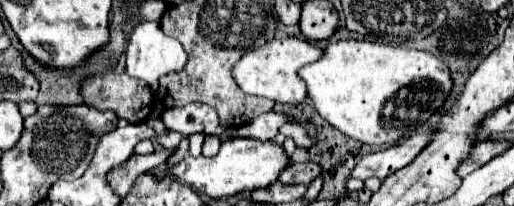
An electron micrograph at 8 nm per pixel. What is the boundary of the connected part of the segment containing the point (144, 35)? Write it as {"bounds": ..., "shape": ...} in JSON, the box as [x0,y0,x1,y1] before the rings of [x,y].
{"bounds":[126,22,186,90],"shape":[[[142,22],[134,28],[128,48],[126,48],[126,72],[132,78],[144,80],[152,90],[158,90],[158,82],[162,76],[168,76],[172,72],[180,72],[186,66],[186,52],[182,44],[176,38],[166,36],[160,30],[158,22]]]}

